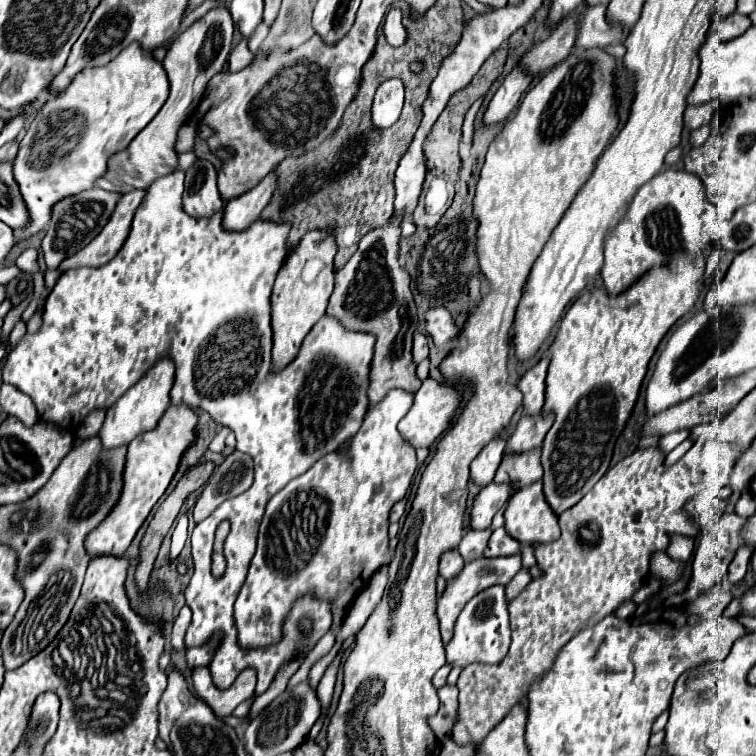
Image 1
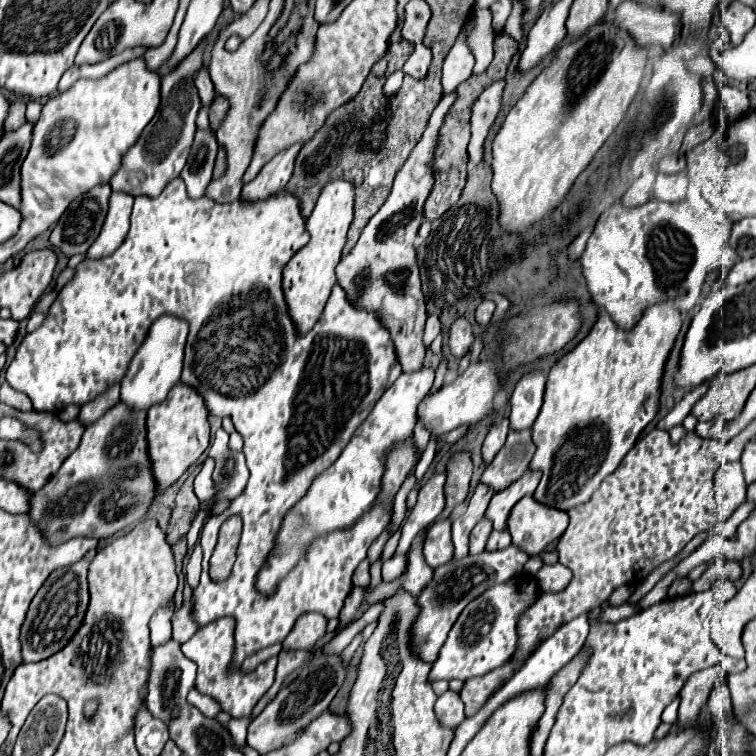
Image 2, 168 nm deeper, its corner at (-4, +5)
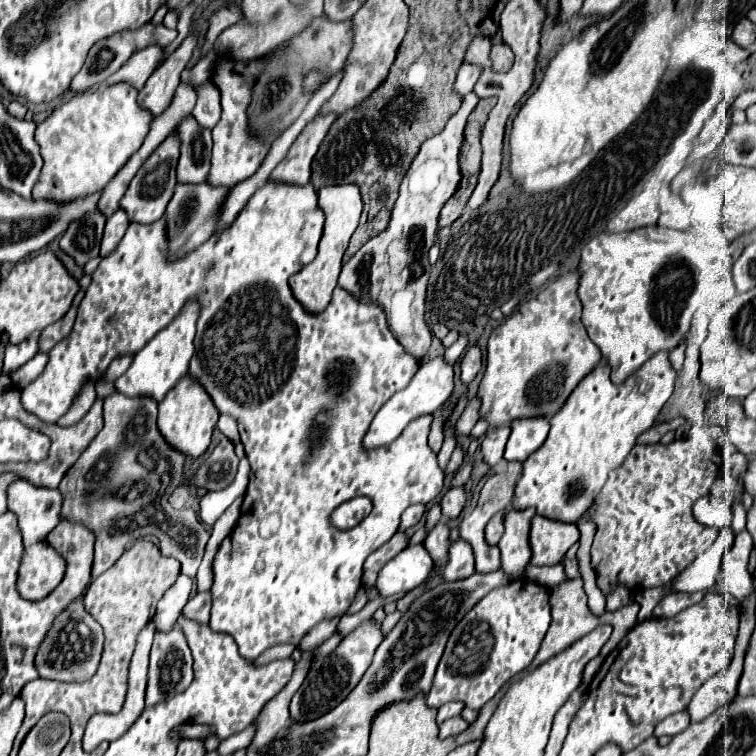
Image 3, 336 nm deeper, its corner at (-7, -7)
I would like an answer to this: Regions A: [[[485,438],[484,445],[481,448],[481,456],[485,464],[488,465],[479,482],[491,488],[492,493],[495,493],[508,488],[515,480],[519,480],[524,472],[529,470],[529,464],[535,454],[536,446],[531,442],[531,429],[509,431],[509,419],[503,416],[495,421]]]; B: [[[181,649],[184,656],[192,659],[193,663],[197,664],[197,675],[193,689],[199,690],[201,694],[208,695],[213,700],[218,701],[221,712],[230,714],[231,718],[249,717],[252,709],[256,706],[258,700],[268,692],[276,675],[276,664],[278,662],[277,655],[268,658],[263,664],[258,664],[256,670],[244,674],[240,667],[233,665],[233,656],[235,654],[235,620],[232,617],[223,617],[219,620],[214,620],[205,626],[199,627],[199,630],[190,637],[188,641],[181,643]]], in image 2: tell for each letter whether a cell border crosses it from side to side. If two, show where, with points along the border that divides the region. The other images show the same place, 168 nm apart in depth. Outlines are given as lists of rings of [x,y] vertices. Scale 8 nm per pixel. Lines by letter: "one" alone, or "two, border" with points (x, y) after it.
A: two, border (509, 431), (503, 444), (489, 464)
B: one

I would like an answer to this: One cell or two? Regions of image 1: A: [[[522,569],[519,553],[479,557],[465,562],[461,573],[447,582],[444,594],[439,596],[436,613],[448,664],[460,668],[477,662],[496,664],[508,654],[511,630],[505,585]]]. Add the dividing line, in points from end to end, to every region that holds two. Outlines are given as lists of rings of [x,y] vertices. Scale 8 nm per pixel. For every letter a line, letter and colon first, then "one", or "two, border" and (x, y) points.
A: two, border (504, 585), (493, 584), (487, 586), (461, 609), (447, 644)

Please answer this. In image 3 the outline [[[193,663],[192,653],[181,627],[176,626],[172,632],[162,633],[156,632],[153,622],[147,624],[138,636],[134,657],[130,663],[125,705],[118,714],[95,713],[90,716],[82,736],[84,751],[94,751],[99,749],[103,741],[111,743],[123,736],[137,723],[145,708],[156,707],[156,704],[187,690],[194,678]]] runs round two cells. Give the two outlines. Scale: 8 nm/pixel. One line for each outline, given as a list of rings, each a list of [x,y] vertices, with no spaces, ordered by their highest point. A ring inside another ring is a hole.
[[[150,622],[147,627],[143,628],[143,631],[138,636],[138,643],[134,650],[134,657],[132,657],[130,663],[130,675],[128,677],[128,690],[123,709],[118,714],[108,713],[95,713],[90,716],[90,720],[85,725],[84,734],[82,736],[82,748],[84,751],[91,752],[95,749],[99,749],[100,744],[103,741],[111,743],[112,740],[116,740],[120,736],[123,736],[125,732],[129,731],[140,716],[143,714],[145,706],[145,696],[147,688],[147,679],[149,672],[150,654],[153,647],[153,639],[156,634],[155,624]]]
[[[176,626],[169,633],[156,632],[150,654],[146,708],[156,707],[156,704],[174,698],[187,690],[194,678],[193,663],[192,653],[181,627]]]

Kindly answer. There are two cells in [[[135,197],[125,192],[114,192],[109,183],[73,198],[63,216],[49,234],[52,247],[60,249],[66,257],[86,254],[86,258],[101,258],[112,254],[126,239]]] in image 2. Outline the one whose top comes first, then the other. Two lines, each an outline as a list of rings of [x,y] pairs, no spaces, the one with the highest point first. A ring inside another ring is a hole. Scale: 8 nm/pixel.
[[[106,183],[92,188],[92,190],[82,194],[82,196],[73,198],[63,216],[53,226],[49,234],[51,246],[60,249],[66,257],[86,254],[92,243],[96,241],[96,237],[100,235],[100,229],[102,229],[108,213],[111,192],[111,186]]]
[[[111,192],[107,216],[100,235],[86,252],[86,258],[101,258],[112,254],[126,239],[135,197],[125,192]]]

